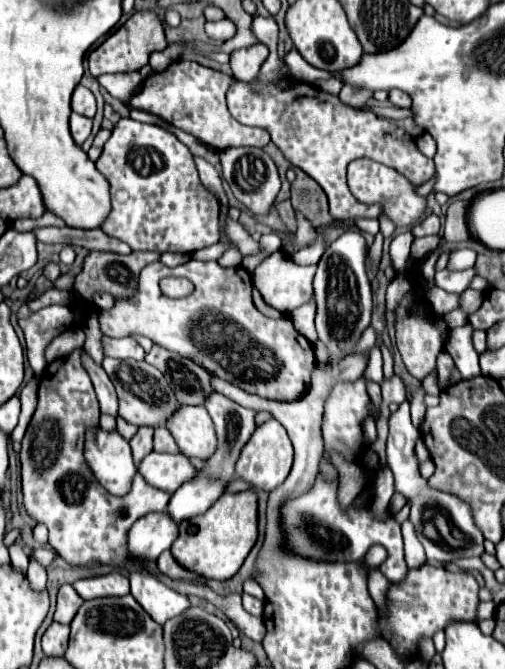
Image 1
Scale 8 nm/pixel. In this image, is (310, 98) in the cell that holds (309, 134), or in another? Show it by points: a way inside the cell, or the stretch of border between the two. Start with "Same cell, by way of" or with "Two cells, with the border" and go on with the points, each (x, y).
Same cell, by way of (312, 116)

